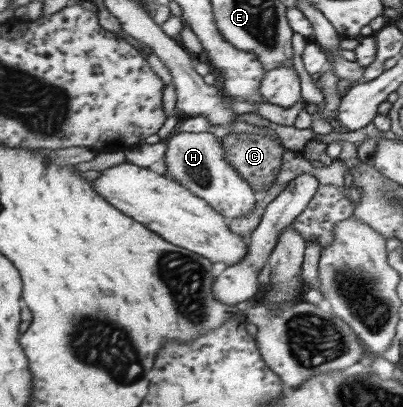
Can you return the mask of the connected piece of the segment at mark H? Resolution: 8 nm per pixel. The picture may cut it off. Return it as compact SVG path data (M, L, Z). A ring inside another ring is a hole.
M176 133L166 143L164 162L170 178L186 185L194 195L206 200L210 207L221 212L228 220L247 216L256 209L256 192L234 169L234 165L226 161L223 139L218 139L213 133Z

